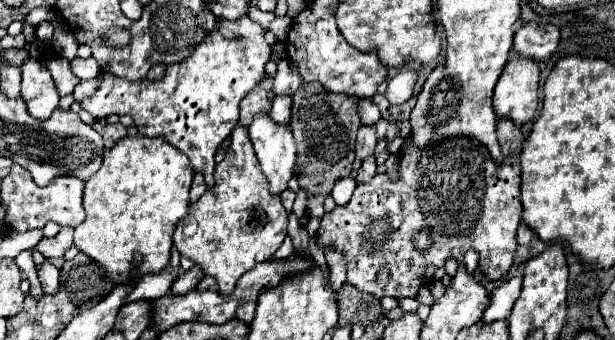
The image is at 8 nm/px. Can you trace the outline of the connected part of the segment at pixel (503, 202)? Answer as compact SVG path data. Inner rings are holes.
M451 136L435 146L431 150L417 148L411 140L405 140L399 152L399 180L391 182L387 174L377 174L371 182L357 184L355 194L347 206L337 206L333 212L327 212L321 220L319 228L319 242L331 246L341 252L347 260L347 282L355 288L361 288L375 298L393 296L393 298L415 298L417 290L421 286L427 286L435 274L437 268L445 264L449 256L453 256L459 264L463 264L463 256L467 250L475 250L479 254L479 270L491 278L499 280L509 274L509 268L513 264L513 256L517 250L515 232L521 222L521 168L519 164L495 164L485 144L481 144L475 138L467 136ZM449 210L451 222L441 218L441 212ZM421 230L427 230L433 236L433 246L425 254L417 252L413 246L413 236ZM387 266L389 270L389 282L385 286L377 284L377 272Z

